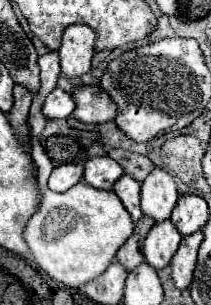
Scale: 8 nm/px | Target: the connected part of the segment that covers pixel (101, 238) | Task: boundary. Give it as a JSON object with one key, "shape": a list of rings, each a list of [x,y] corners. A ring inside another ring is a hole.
{"shape":[[[46,53],[38,59],[38,63],[40,63],[42,87],[36,101],[32,103],[28,125],[30,125],[31,156],[37,166],[37,181],[42,199],[40,199],[38,211],[30,217],[30,221],[24,227],[24,239],[36,263],[52,279],[68,287],[82,287],[106,271],[106,267],[112,263],[120,245],[130,237],[134,223],[130,213],[126,213],[126,207],[122,205],[122,201],[114,191],[100,191],[86,183],[78,183],[66,193],[54,193],[48,189],[48,178],[53,166],[40,141],[40,134],[47,123],[42,114],[42,103],[46,95],[56,87],[56,81],[60,75],[58,53]]]}

